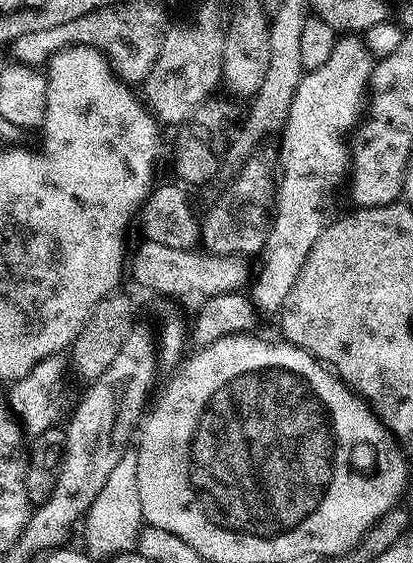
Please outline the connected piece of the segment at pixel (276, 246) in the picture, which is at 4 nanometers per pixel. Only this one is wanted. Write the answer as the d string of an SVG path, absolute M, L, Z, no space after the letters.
M344 34L335 41L328 60L314 70L305 71L300 84L294 90L283 127L285 130L282 134L280 160L278 159L280 177L275 191L275 213L271 234L262 251L264 262L260 272L255 273L248 290L253 305L259 311L281 311L286 297L292 290L292 285L300 274L300 268L307 259L308 252L315 246L316 241L327 227L328 217L326 218L325 210L328 200L342 180L345 181L352 162L344 133L350 128L352 130L359 123L361 112L363 115L370 86L370 75L373 74L375 65L374 56L367 48L367 43L359 35Z

